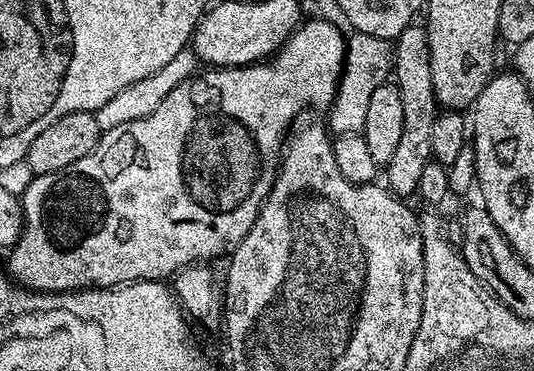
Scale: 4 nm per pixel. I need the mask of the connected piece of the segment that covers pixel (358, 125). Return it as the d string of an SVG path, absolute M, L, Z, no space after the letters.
M351 32L346 42L346 64L342 70L342 79L338 83L338 94L334 96L334 104L329 106L331 134L361 133L364 119L368 115L368 102L376 87L387 84L392 73L392 49L387 42L376 39L372 35Z

